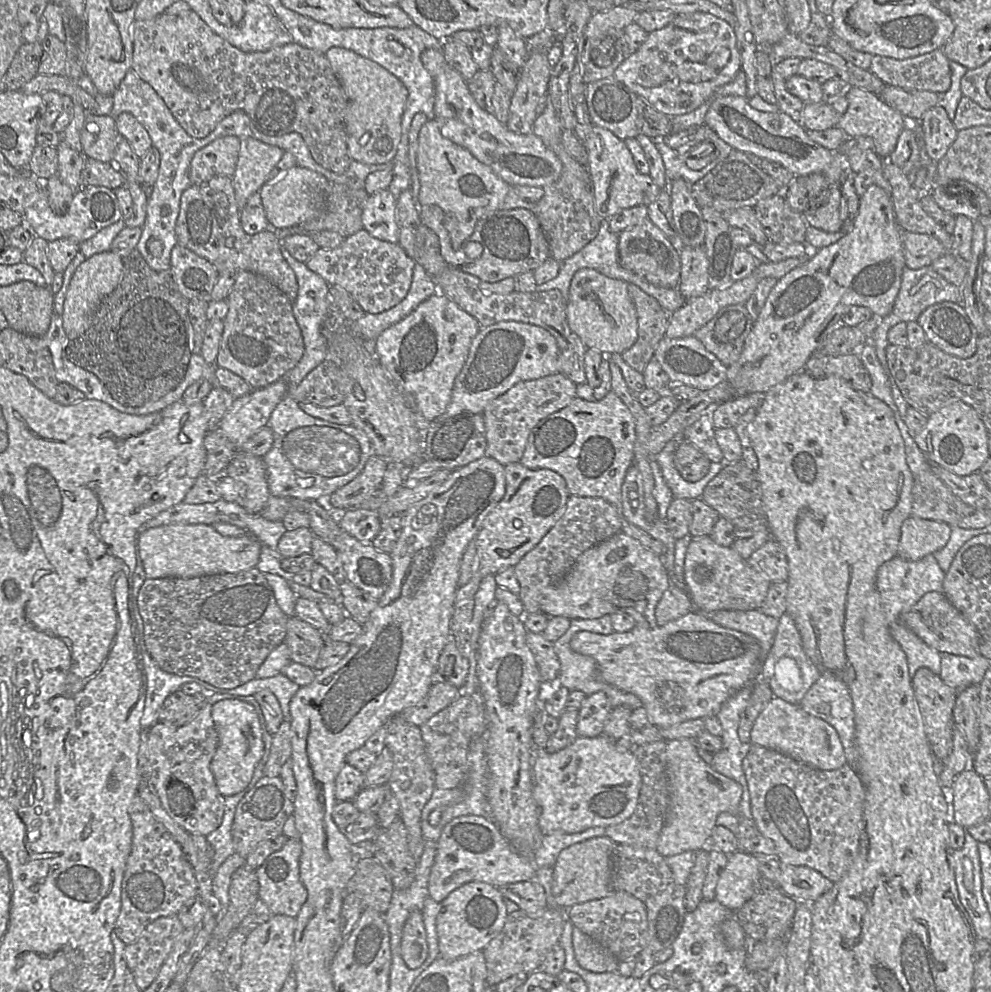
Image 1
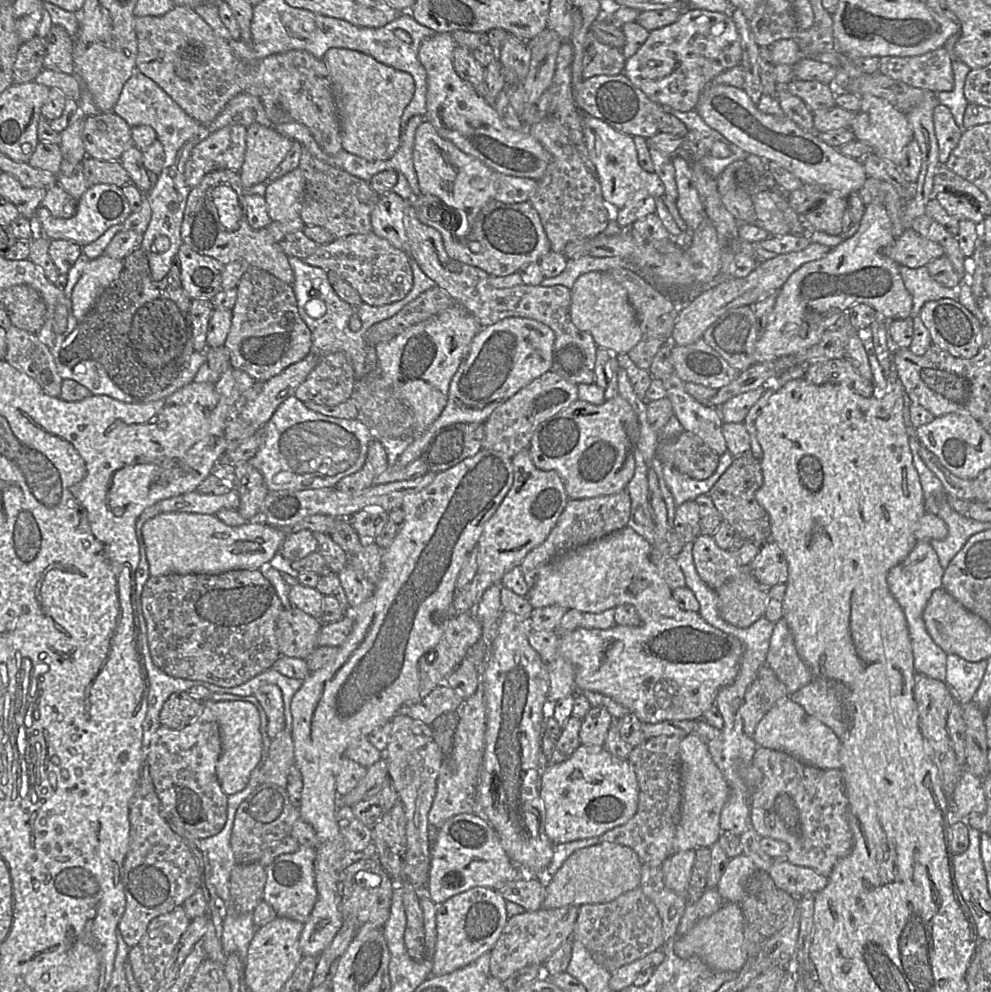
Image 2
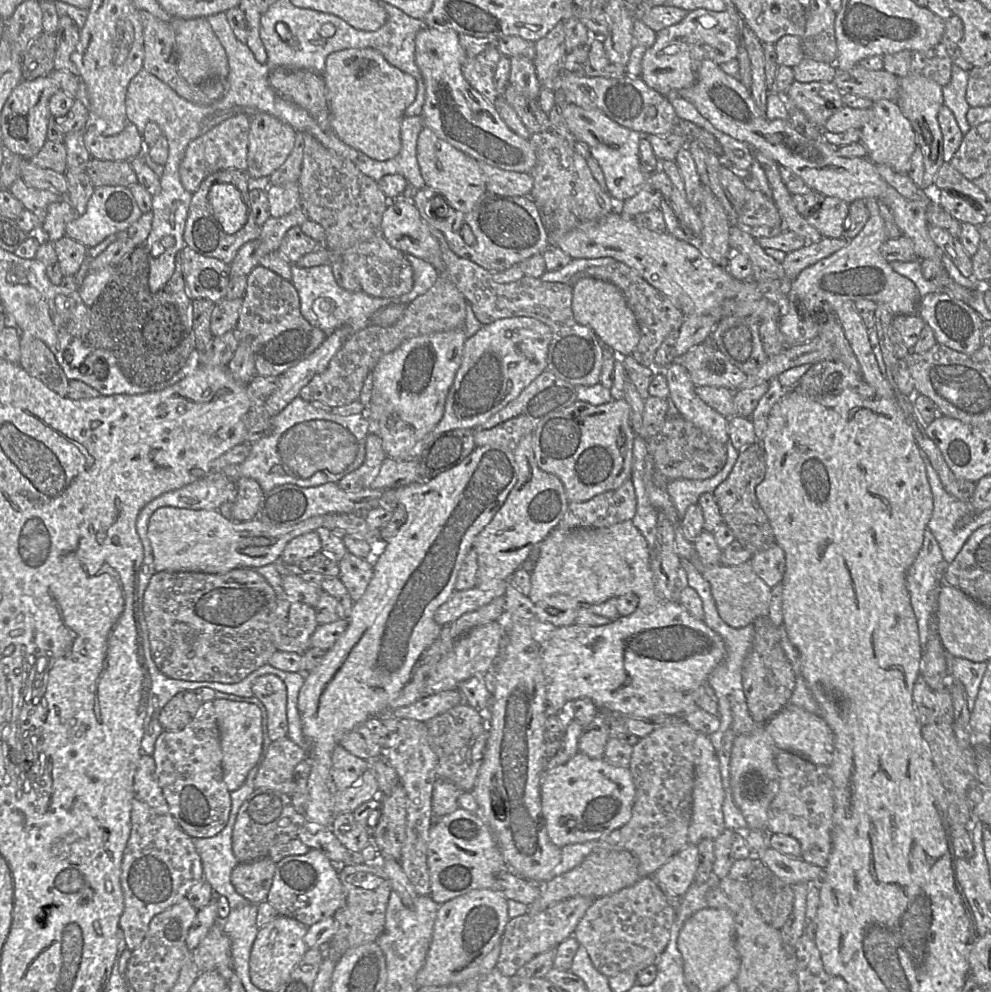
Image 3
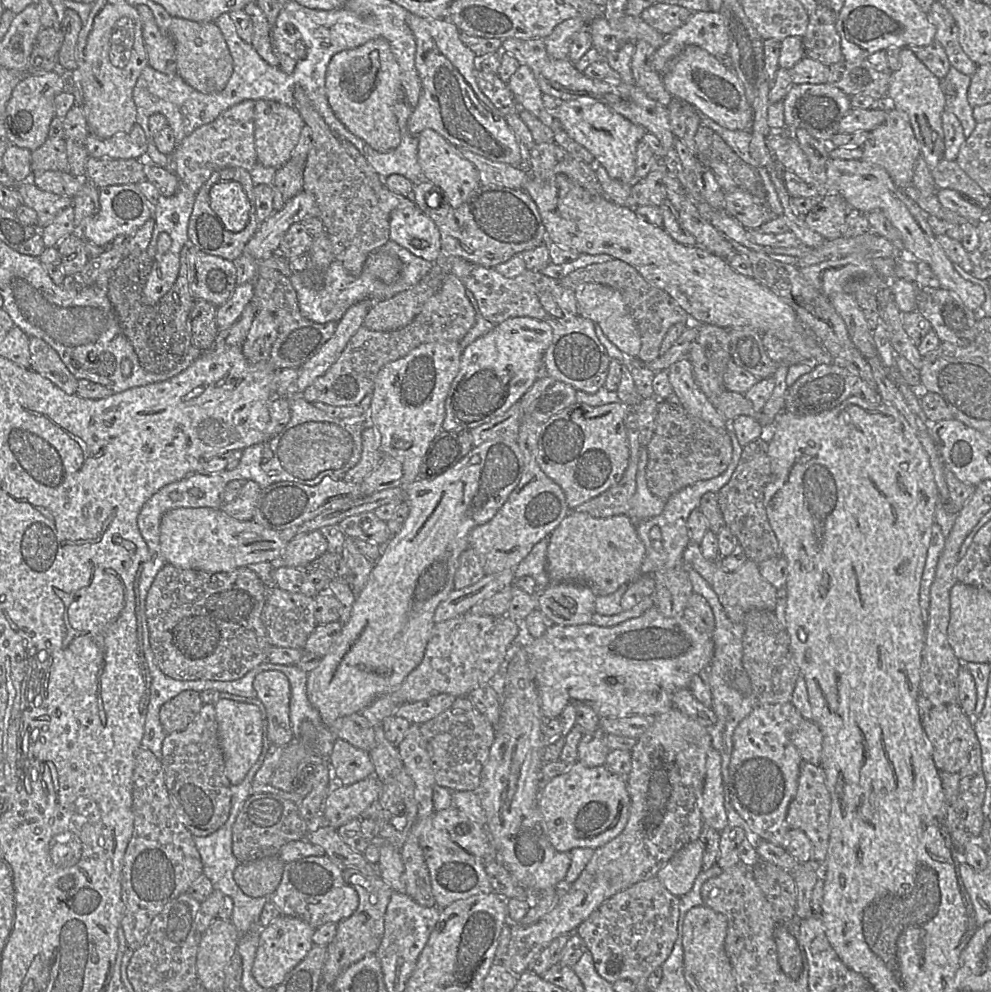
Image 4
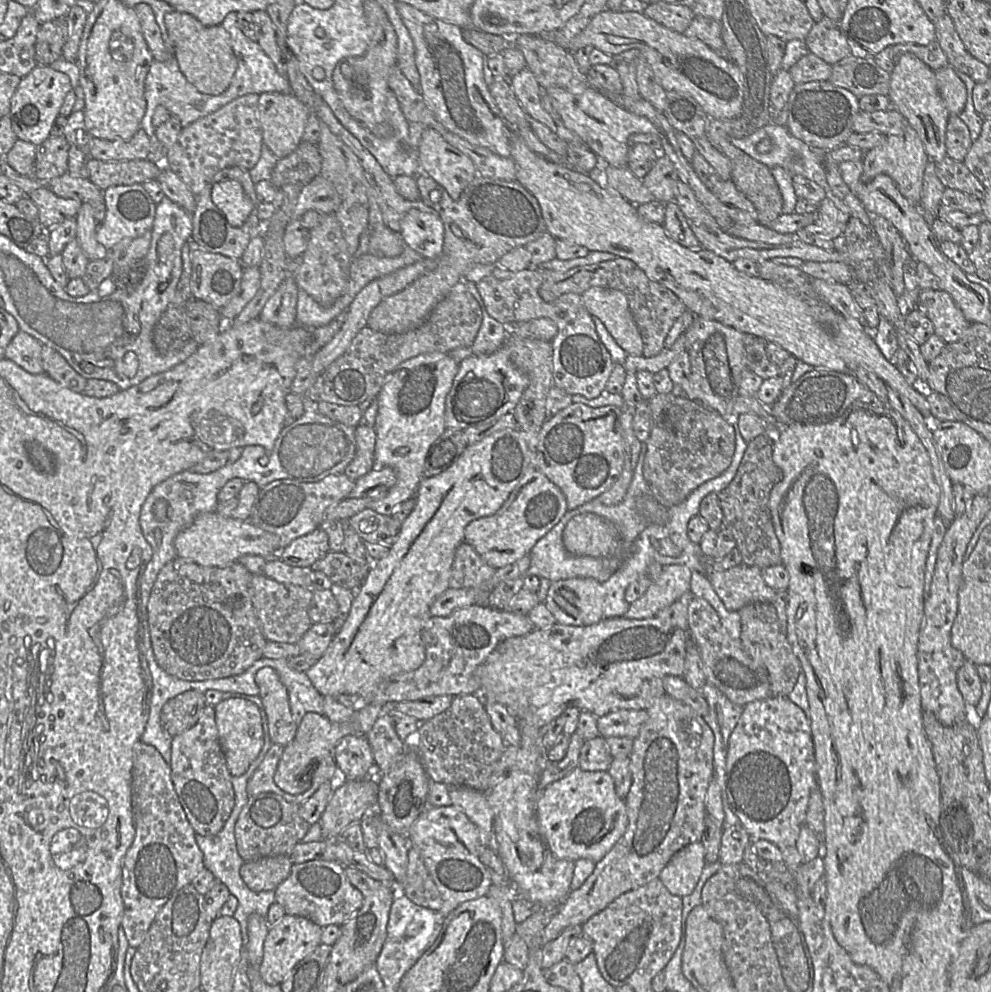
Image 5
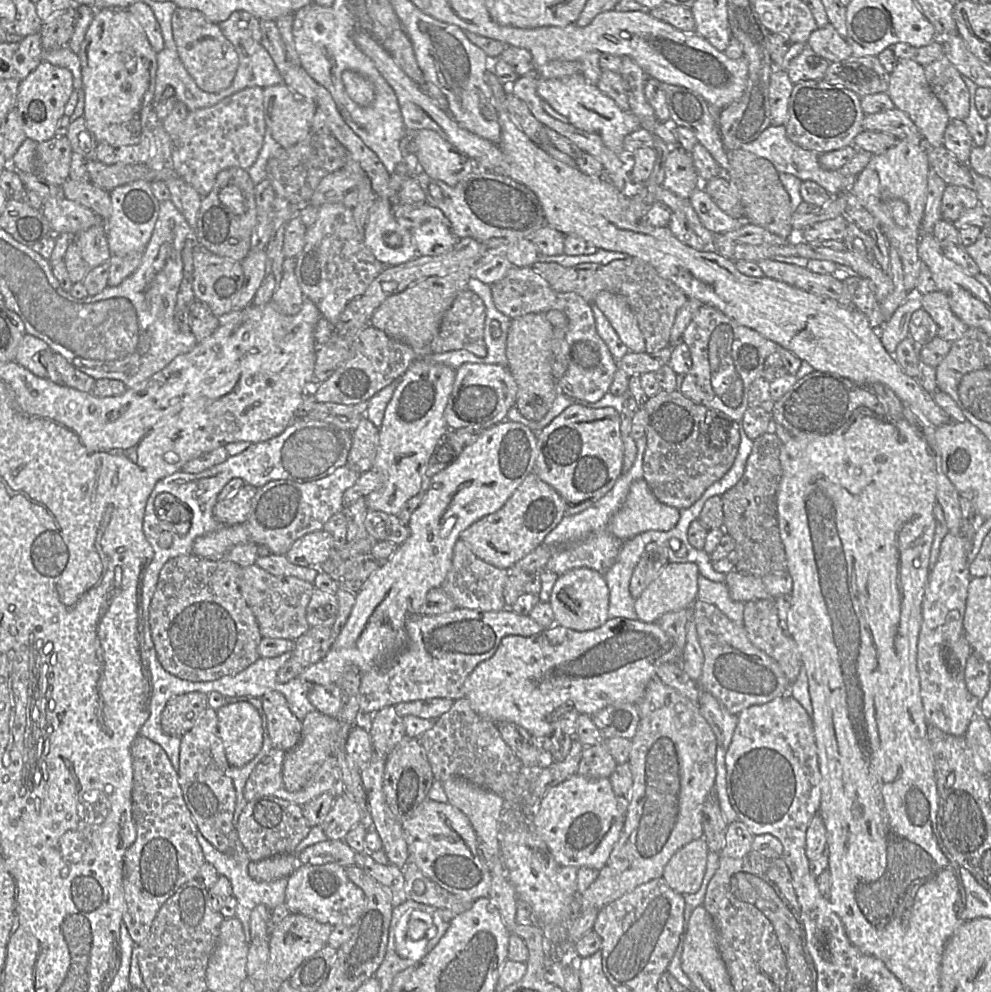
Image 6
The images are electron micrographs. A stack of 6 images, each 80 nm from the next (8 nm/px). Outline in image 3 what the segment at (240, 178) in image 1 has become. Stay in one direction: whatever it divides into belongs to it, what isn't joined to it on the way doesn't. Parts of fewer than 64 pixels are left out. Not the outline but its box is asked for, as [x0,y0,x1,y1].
[247,112,297,178]

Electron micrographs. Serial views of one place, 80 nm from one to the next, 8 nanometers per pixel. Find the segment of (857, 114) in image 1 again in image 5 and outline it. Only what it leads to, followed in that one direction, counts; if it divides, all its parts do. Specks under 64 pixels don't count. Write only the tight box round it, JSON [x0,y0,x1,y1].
[860,126,929,206]

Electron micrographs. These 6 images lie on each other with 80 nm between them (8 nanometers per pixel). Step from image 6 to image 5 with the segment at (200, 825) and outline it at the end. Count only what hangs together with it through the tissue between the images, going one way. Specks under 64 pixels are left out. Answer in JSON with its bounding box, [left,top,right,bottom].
[169,705,235,837]

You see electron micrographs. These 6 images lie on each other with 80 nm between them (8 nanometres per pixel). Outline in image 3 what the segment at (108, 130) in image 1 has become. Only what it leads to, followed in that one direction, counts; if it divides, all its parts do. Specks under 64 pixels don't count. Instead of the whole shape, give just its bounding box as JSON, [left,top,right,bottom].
[83,120,146,161]

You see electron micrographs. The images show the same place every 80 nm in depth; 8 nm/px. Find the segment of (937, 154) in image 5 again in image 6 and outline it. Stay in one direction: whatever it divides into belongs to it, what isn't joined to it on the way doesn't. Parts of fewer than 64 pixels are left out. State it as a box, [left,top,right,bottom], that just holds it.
[887,59,950,147]

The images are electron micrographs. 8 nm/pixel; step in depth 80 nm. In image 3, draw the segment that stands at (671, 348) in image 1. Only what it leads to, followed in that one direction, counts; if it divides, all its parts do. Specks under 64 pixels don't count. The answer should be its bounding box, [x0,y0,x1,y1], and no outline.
[676,339,748,391]

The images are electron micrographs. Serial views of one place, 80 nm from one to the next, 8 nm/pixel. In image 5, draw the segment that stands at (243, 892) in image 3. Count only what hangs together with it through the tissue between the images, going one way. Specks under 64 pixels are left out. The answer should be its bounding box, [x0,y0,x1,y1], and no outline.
[240,855,293,892]

